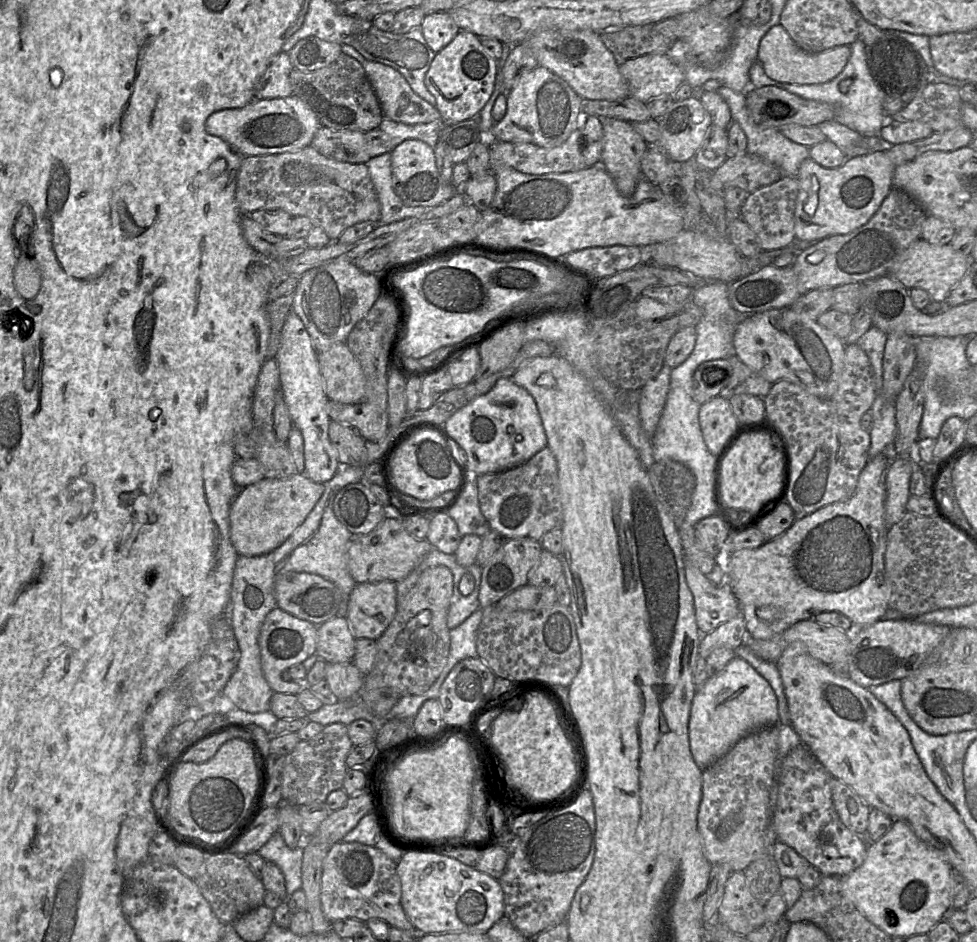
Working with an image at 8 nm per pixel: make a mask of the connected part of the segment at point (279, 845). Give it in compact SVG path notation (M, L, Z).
M275 832L257 853L282 871L287 896L302 888L302 846L289 848L282 835Z

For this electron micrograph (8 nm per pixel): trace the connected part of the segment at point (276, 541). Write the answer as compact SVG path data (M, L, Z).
M304 473L284 478L263 478L245 488L240 488L229 513L230 539L238 556L259 556L278 548L305 520L324 490L324 485L309 479Z

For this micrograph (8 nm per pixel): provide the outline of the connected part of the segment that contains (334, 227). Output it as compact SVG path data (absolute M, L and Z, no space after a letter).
M311 145L296 152L243 157L237 176L236 201L243 214L257 210L282 210L292 217L308 217L313 226L322 228L336 241L348 227L368 221L380 222L380 202L365 163L347 163L330 159Z

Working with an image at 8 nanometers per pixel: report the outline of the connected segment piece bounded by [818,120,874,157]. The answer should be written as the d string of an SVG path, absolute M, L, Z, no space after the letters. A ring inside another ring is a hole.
M835 120L825 121L818 127L828 140L835 143L843 151L846 157L860 156L874 151L870 150L862 134Z

